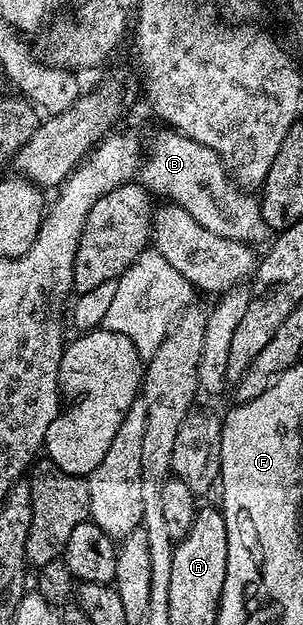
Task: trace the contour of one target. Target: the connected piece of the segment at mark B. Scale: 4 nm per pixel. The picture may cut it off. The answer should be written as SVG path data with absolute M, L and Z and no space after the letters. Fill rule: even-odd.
M161 130L153 140L153 145L149 148L149 157L144 157L139 168L139 182L154 197L164 198L166 201L178 204L199 226L211 230L219 238L228 240L238 240L241 244L250 246L256 245L256 240L261 240L267 235L267 229L261 217L261 206L256 195L250 194L246 189L240 187L233 179L230 169L227 167L221 155L191 138L181 135L172 130Z

